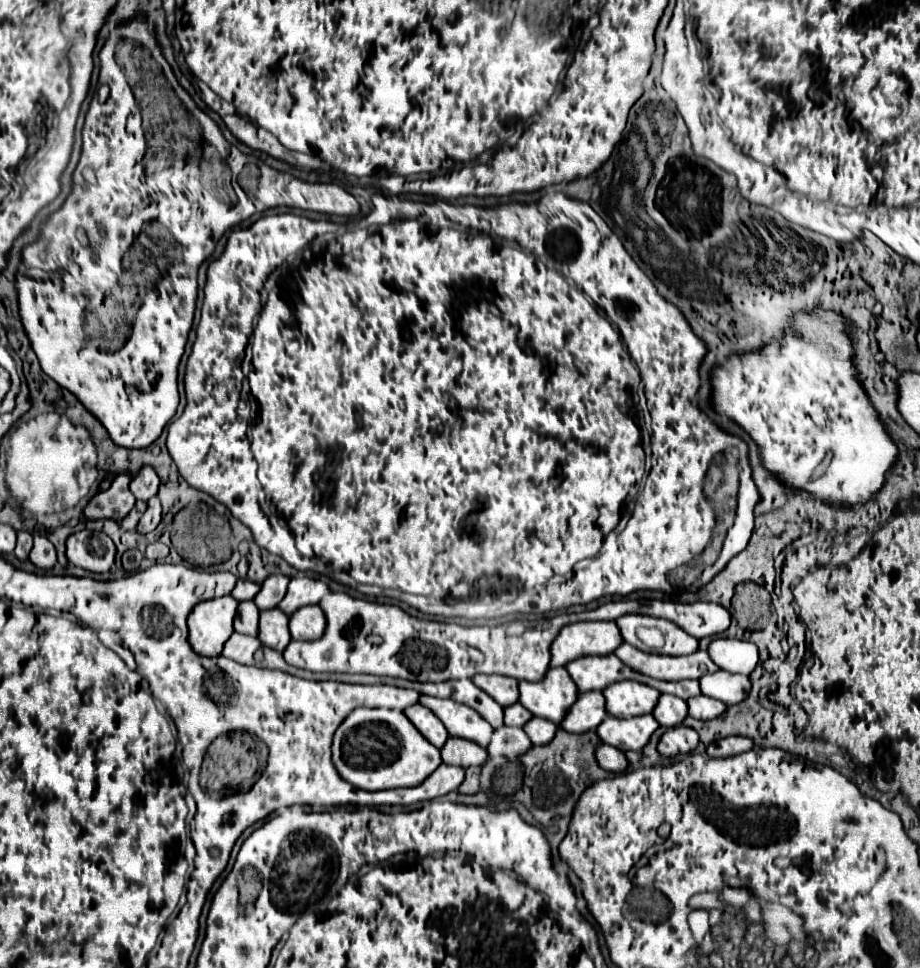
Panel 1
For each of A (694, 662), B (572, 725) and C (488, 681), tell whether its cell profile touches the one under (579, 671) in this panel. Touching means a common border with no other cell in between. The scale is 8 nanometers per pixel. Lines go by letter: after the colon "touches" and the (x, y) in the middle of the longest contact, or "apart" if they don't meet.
A: touches (619, 658)
B: touches (590, 690)
C: apart

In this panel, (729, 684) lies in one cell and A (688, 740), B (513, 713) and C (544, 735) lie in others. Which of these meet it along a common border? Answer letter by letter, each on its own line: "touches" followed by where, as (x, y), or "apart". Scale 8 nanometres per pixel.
A: apart
B: apart
C: apart

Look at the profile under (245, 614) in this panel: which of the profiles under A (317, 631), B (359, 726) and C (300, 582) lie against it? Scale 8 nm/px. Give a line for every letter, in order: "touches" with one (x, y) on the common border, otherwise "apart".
A: apart
B: apart
C: apart

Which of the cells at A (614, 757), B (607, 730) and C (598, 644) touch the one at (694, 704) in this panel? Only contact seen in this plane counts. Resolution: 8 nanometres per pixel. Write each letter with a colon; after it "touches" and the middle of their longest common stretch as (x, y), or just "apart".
A: apart
B: apart
C: apart

